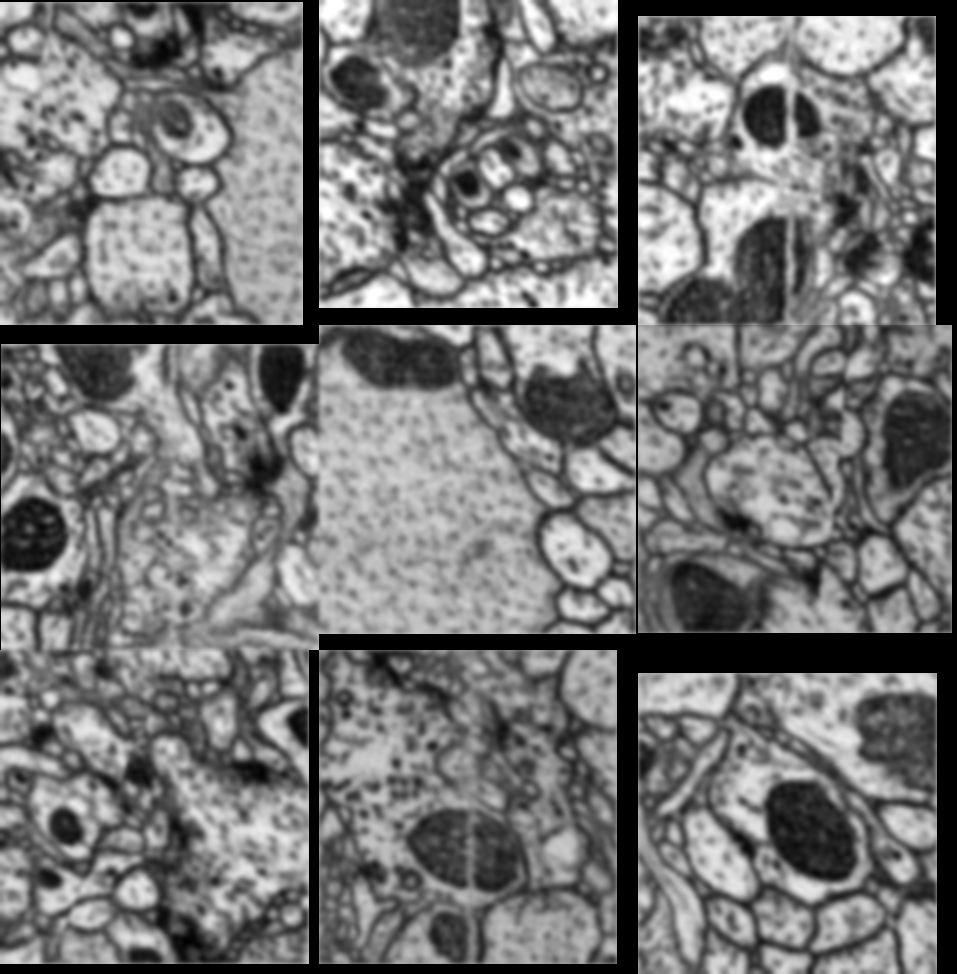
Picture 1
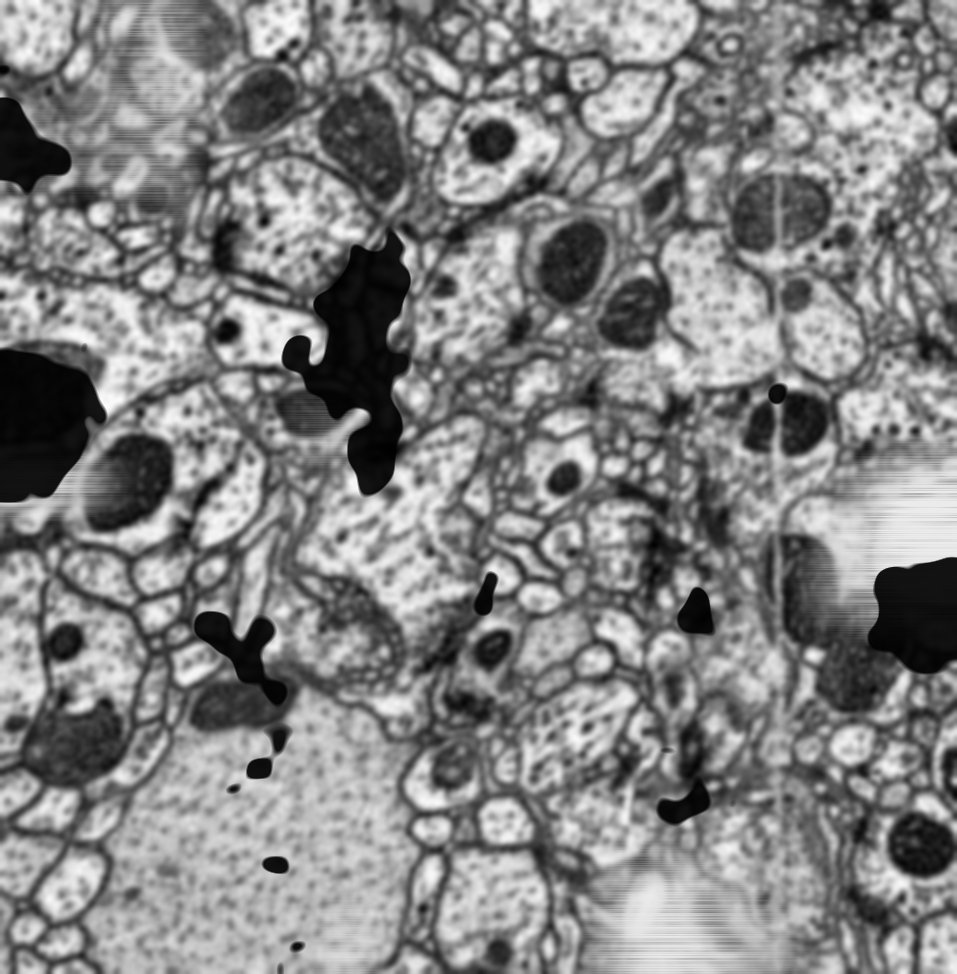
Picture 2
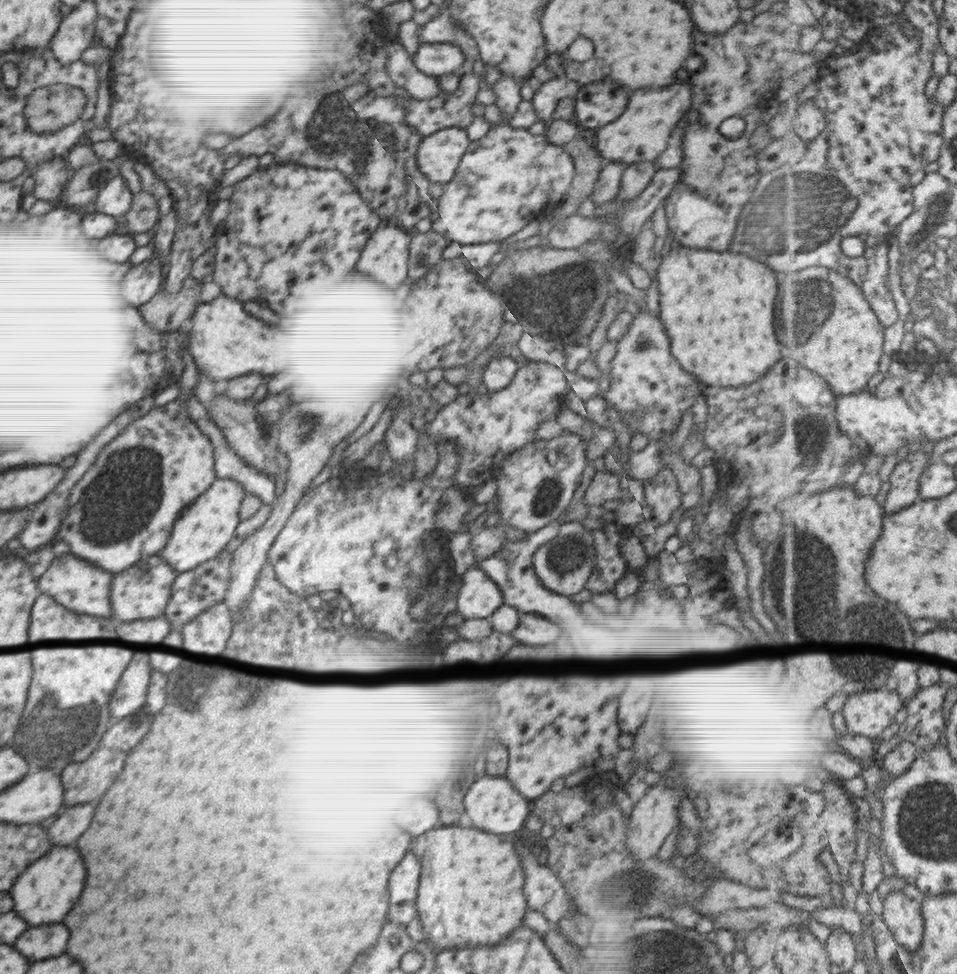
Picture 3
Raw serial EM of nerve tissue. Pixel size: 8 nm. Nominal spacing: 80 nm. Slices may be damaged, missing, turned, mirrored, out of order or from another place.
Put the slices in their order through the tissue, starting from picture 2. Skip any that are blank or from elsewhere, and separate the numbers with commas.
2, 1, 3

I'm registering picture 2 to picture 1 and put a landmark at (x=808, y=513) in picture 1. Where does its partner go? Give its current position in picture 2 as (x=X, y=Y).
(x=460, y=172)

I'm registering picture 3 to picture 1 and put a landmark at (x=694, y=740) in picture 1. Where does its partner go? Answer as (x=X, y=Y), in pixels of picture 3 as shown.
(x=235, y=404)

